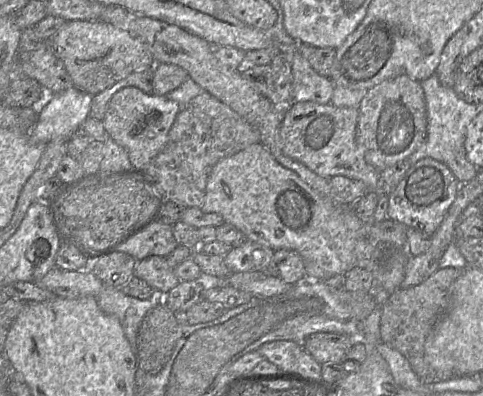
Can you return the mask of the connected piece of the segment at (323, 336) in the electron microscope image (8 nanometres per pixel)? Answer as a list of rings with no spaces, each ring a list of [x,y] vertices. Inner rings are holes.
[[[317,332],[306,338],[302,347],[321,365],[342,364],[355,340],[357,339],[338,333]]]

